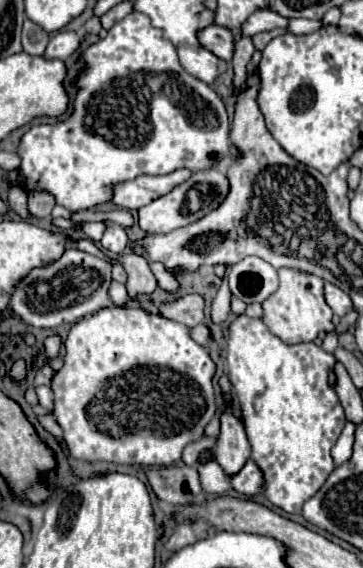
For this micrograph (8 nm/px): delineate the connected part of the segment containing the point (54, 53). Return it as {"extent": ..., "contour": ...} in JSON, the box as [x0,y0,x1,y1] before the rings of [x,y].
{"extent":[45,30,81,60],"contour":[[[71,30],[57,32],[49,40],[49,46],[45,50],[45,58],[67,60],[75,50],[79,50],[79,46],[81,46],[81,36],[77,32],[71,32]]]}

